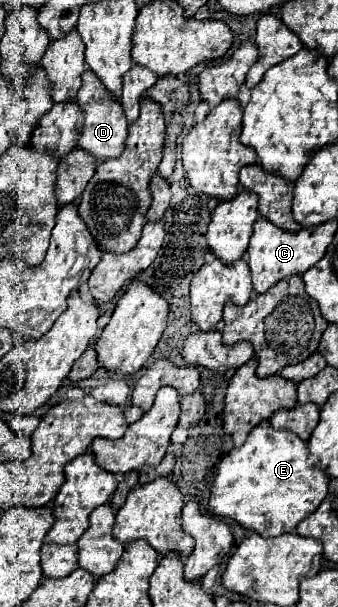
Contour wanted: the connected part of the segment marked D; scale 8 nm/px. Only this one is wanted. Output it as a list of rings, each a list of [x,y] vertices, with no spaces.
[[[85,72],[83,74],[83,84],[77,92],[77,104],[79,108],[85,112],[83,118],[83,130],[79,134],[77,140],[77,148],[89,152],[95,160],[103,162],[103,160],[111,160],[115,156],[121,156],[123,146],[125,146],[125,138],[127,138],[127,120],[123,114],[123,108],[119,102],[115,102],[103,88],[103,84],[97,80],[97,76],[93,76],[93,72]]]

